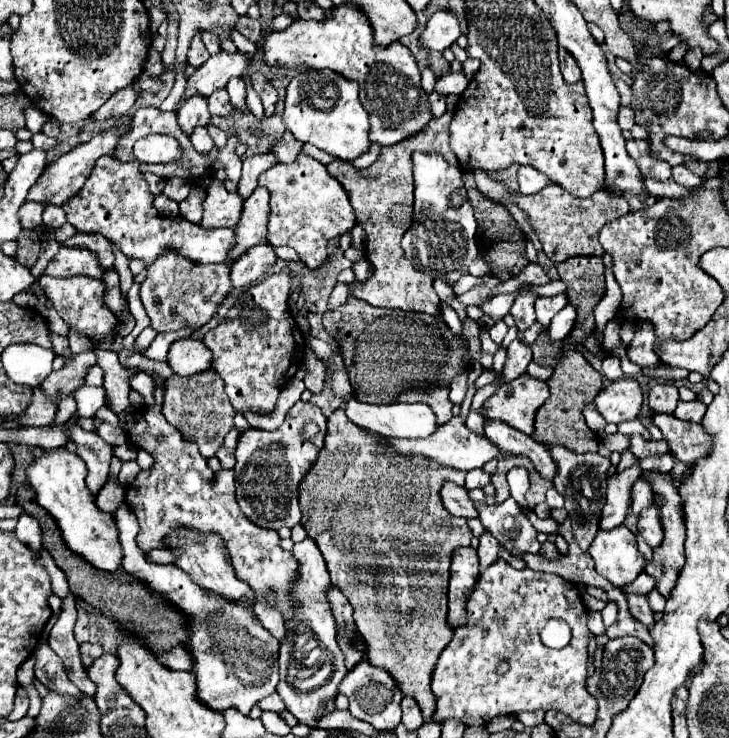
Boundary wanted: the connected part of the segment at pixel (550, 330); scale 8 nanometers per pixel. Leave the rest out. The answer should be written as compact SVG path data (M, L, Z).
M567 304L561 312L557 312L551 320L551 324L547 326L547 336L553 342L561 342L573 328L573 320L575 320L575 308L571 304Z

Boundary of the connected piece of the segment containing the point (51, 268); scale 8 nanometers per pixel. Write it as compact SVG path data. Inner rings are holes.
M61 246L57 256L45 268L45 274L55 278L69 278L69 276L91 276L103 280L105 270L99 264L99 258L89 248L81 246Z

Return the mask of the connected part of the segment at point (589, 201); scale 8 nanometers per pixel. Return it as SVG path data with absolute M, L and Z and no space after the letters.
M473 170L471 176L475 178L475 184L483 196L487 196L499 204L505 204L505 200L511 200L521 210L525 210L529 214L529 218L533 222L533 230L535 230L535 234L539 234L537 238L539 238L539 242L541 242L541 246L551 262L563 262L563 260L573 258L573 256L593 256L593 254L603 256L605 250L601 248L601 244L597 240L601 228L605 224L609 224L609 220L615 220L615 218L625 216L629 212L629 204L623 196L615 196L615 194L605 192L605 190L599 190L589 198L575 198L567 190L563 190L561 186L549 184L543 190L525 196L521 192L511 190L507 184L493 180L489 172L483 172L483 170L475 172Z

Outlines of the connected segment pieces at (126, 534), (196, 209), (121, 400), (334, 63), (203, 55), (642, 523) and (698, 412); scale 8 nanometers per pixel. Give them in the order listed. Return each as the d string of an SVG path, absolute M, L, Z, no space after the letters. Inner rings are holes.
M121 504L115 512L117 528L119 528L119 542L123 548L123 568L131 576L145 580L149 588L153 586L157 592L165 592L171 598L171 604L185 608L193 620L197 620L197 628L193 630L193 640L189 640L189 650L195 652L195 678L197 678L197 696L209 708L223 712L225 708L237 708L239 712L249 714L251 706L263 698L267 698L277 682L277 656L279 656L279 642L259 624L253 620L249 610L239 600L229 600L219 594L209 594L179 572L173 564L153 564L147 560L141 548L137 548L137 518L133 516L127 504Z
M193 186L191 188L191 192L189 192L189 196L183 200L183 202L179 202L179 210L181 210L181 216L185 216L189 222L201 222L201 218L203 218L203 212L201 212L201 208L203 208L203 200L205 200L205 190L201 188L201 186Z
M95 348L93 350L97 356L105 356L105 404L115 412L121 414L127 406L129 406L129 376L131 370L123 370L119 360L117 360L117 352L113 350L101 350Z
M341 4L331 16L323 20L299 20L283 32L263 34L261 44L263 64L269 68L285 70L309 70L331 68L347 80L355 80L361 92L361 104L371 116L369 140L381 146L397 144L415 136L433 120L427 92L421 86L421 70L411 50L399 42L389 46L373 44L373 32L369 22L361 18L361 12L353 4Z
M197 30L197 34L195 34L195 36L193 36L193 40L191 40L191 46L189 46L187 62L189 62L191 66L201 66L207 58L209 58L209 52L207 52L207 50L205 50L205 46L203 46L201 30Z
M653 504L651 508L643 510L643 514L639 516L639 534L643 536L643 540L651 546L651 548L657 548L663 540L663 528L661 528L661 522L659 522L659 512L657 512L657 506Z
M679 400L677 402L677 408L675 408L675 416L681 418L681 420L689 420L689 422L701 422L703 416L705 416L705 404L701 400L693 400L693 402L683 402Z

